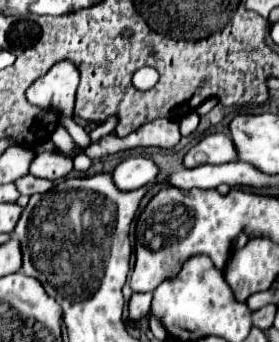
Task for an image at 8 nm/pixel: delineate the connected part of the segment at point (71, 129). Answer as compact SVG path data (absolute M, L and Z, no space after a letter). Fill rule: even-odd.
M64 117L64 119L60 119L60 123L64 125L64 129L74 137L74 141L78 143L78 145L82 145L82 147L88 147L90 145L90 139L88 139L88 133L72 119L72 117Z

